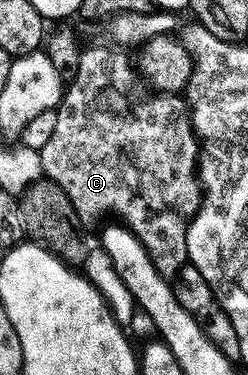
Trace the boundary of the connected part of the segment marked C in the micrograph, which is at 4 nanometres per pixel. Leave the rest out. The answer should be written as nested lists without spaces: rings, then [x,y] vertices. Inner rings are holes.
[[[116,45],[111,46],[85,46],[81,50],[80,60],[78,61],[78,73],[67,84],[60,105],[55,110],[58,121],[54,124],[54,133],[50,136],[50,141],[46,141],[44,148],[39,151],[42,169],[44,170],[44,175],[54,180],[64,190],[66,197],[70,197],[81,224],[88,225],[91,219],[96,219],[99,215],[117,215],[120,218],[117,220],[138,237],[138,241],[146,249],[148,256],[152,258],[154,269],[158,269],[158,273],[163,279],[172,281],[175,280],[176,274],[188,263],[188,250],[186,249],[188,223],[196,216],[196,210],[200,207],[202,188],[198,178],[198,140],[196,132],[192,129],[192,117],[188,114],[188,104],[179,94],[156,93],[151,96],[153,99],[144,99],[141,103],[136,104],[132,104],[128,100],[128,95],[124,92],[128,87],[128,83],[124,79],[130,78],[132,71],[134,75],[134,63],[133,60],[132,63],[128,60],[128,55],[124,52],[127,50],[121,49]]]

